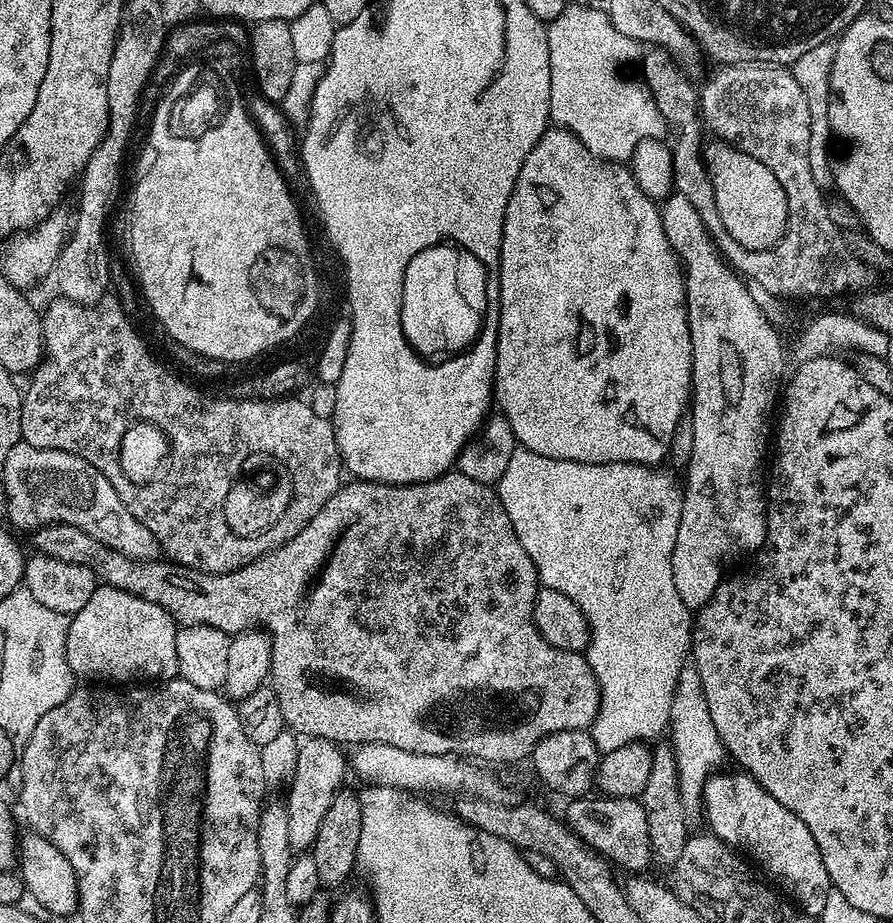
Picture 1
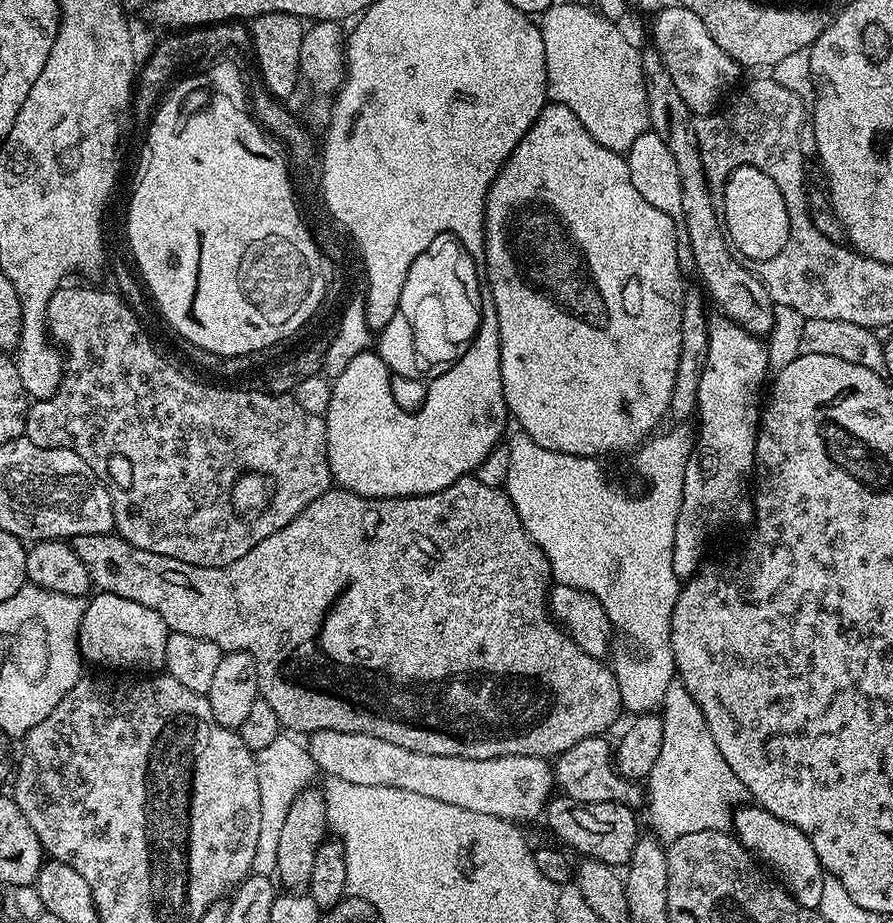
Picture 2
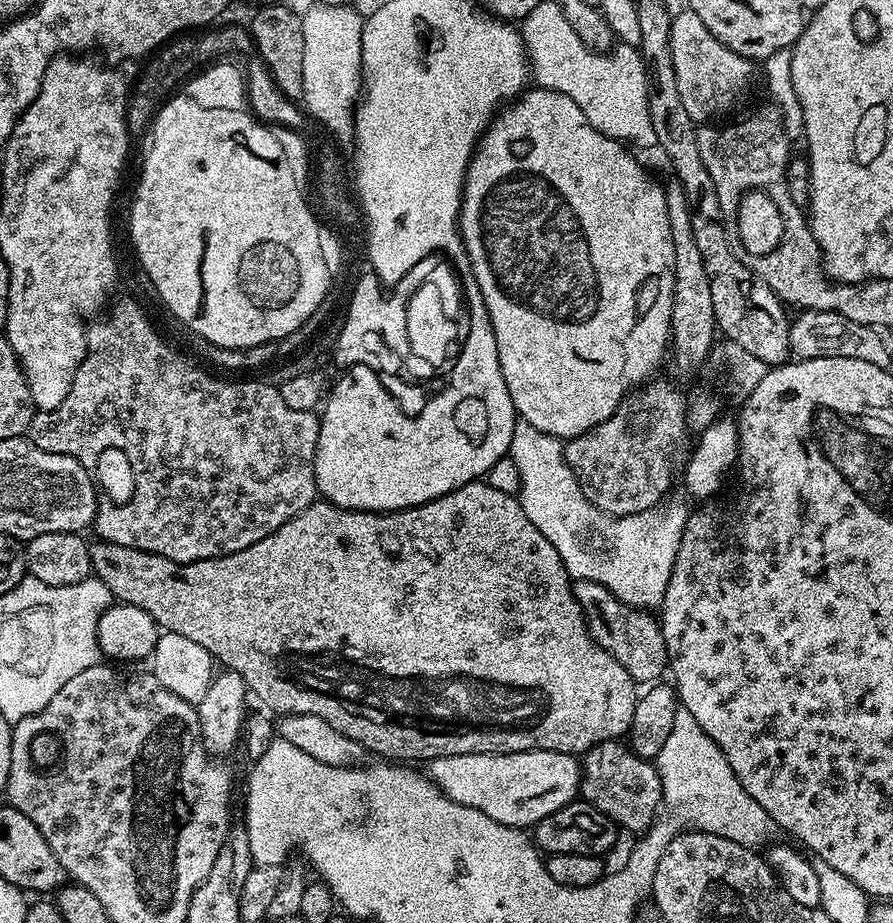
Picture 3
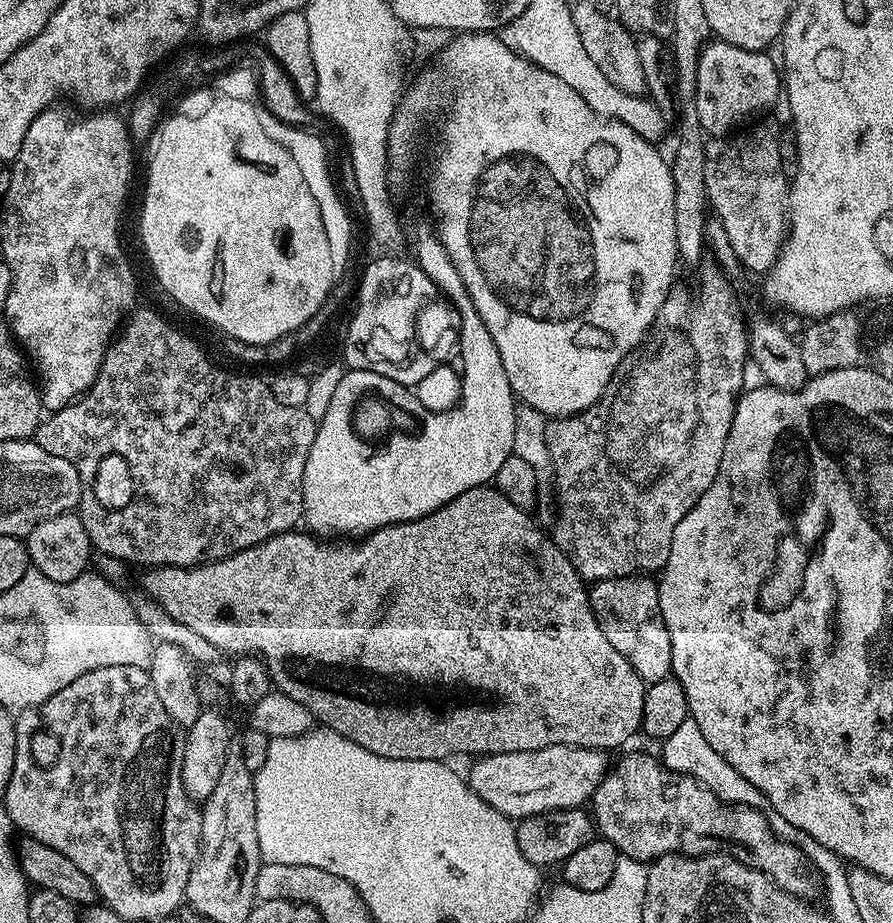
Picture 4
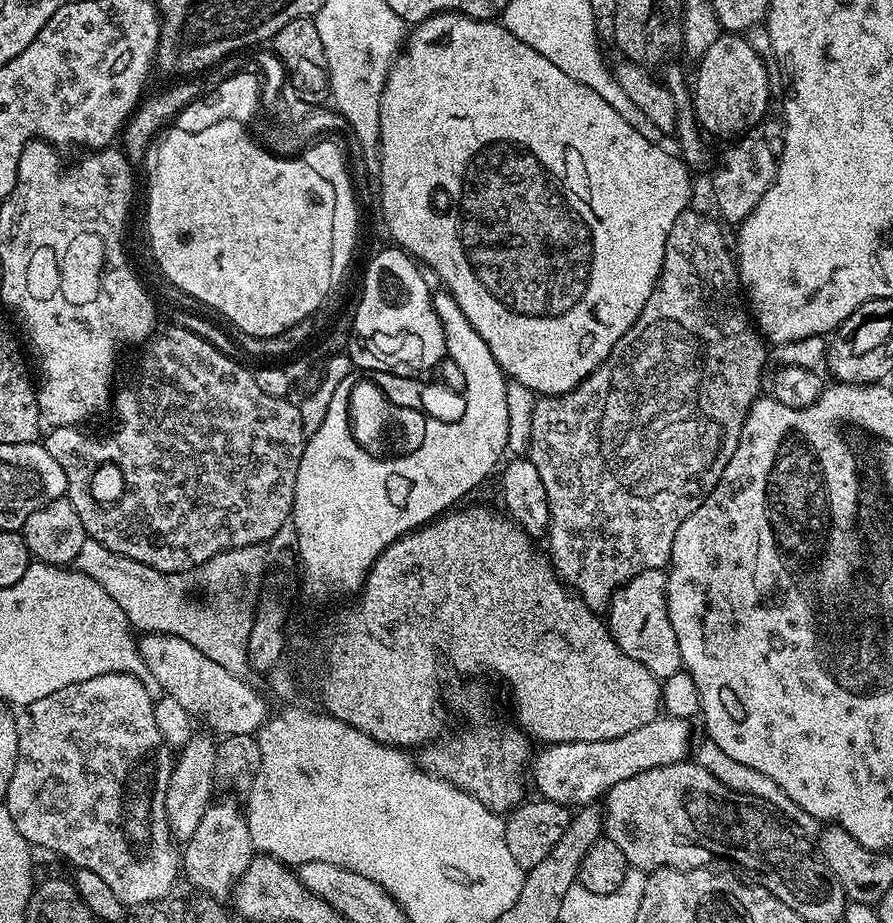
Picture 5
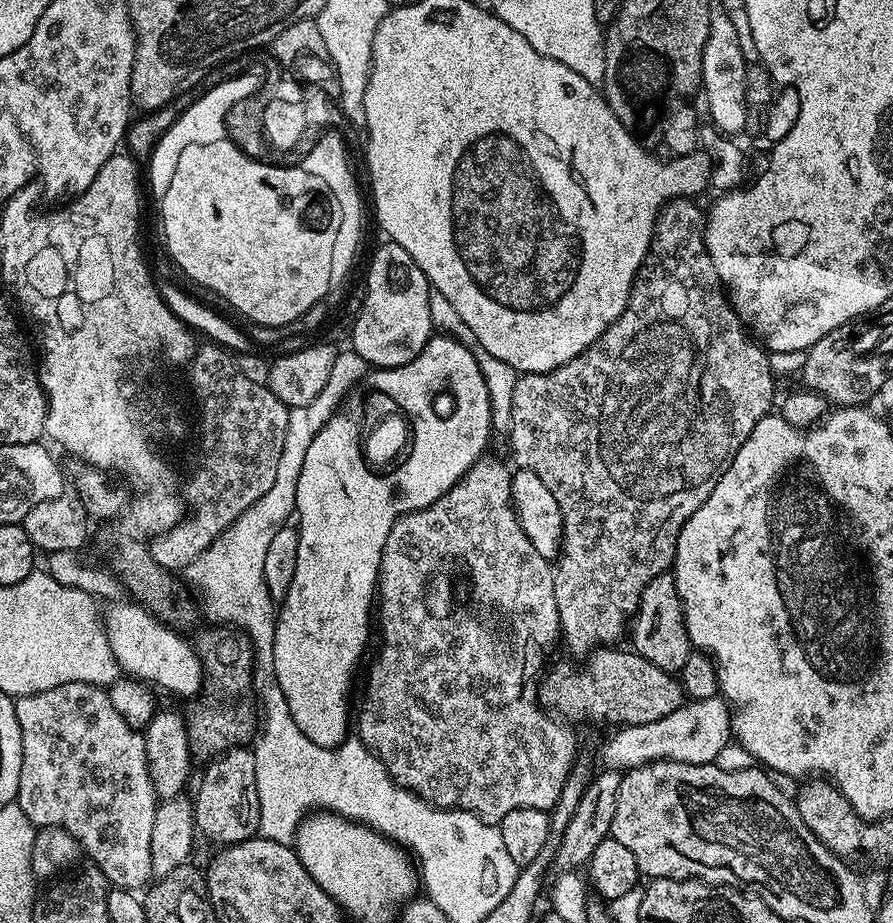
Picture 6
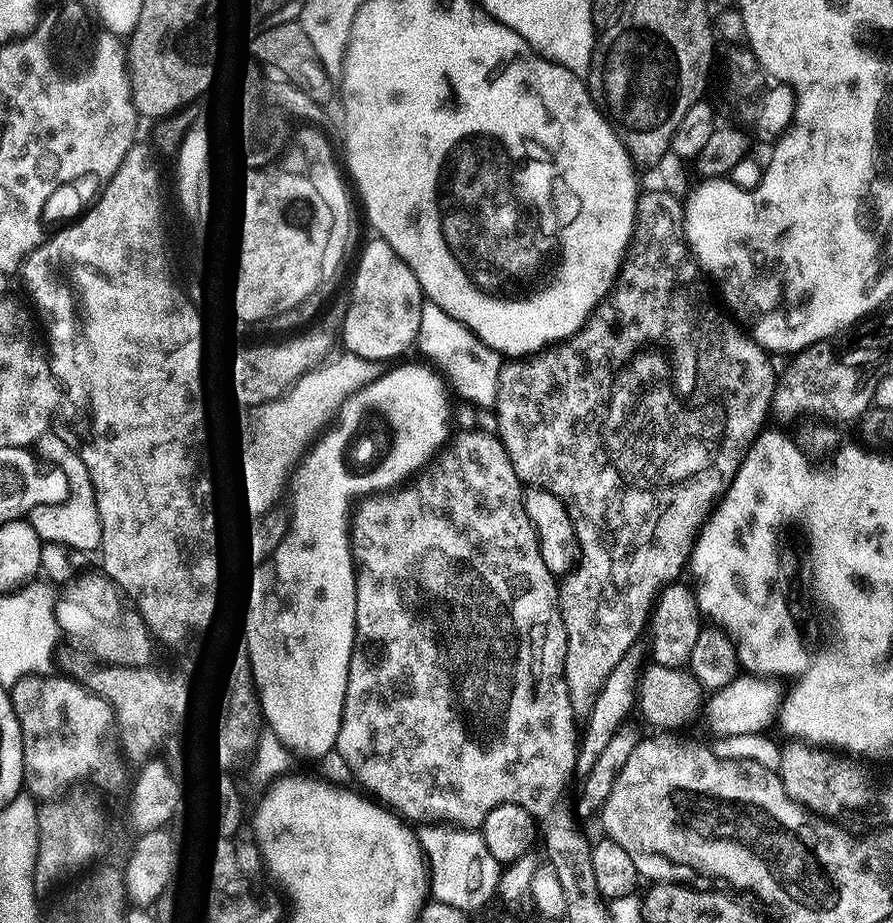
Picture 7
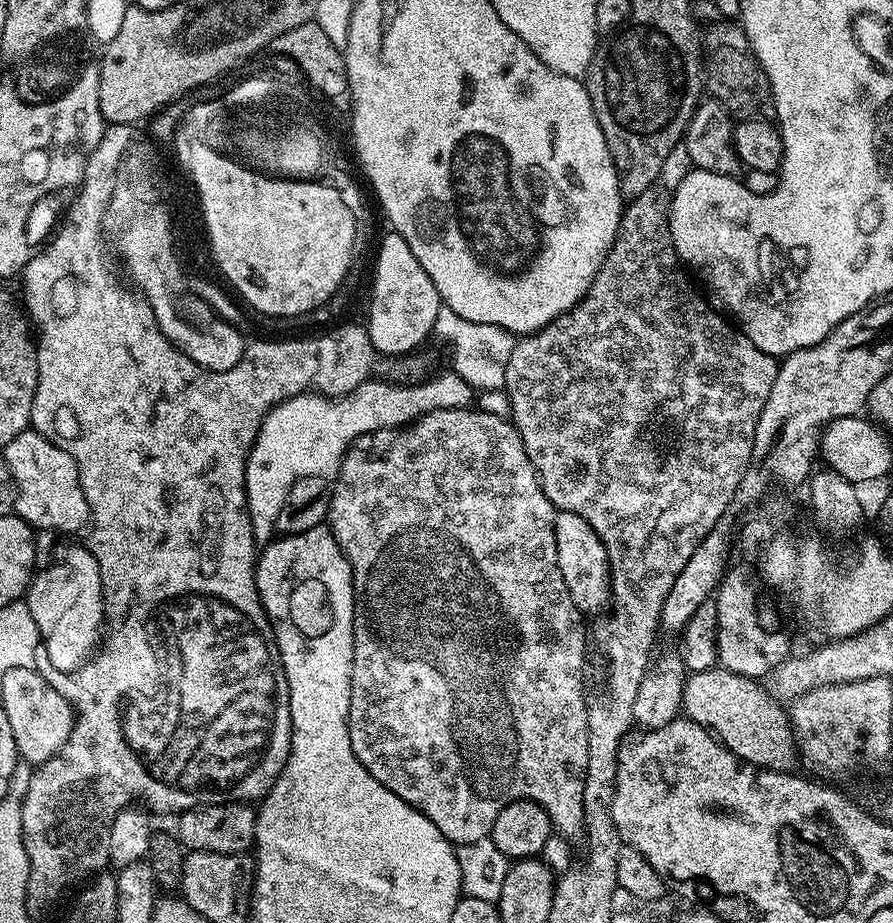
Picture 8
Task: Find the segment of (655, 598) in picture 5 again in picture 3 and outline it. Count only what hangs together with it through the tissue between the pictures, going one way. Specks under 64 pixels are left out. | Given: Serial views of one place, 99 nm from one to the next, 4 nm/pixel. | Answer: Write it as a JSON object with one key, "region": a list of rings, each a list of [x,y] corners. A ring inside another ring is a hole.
{"region":[[[577,580],[573,583],[572,593],[582,606],[582,614],[588,623],[588,633],[613,656],[635,680],[637,685],[648,686],[659,681],[668,668],[668,651],[662,638],[659,619],[651,611],[633,608],[624,604],[606,586],[589,580]]]}

